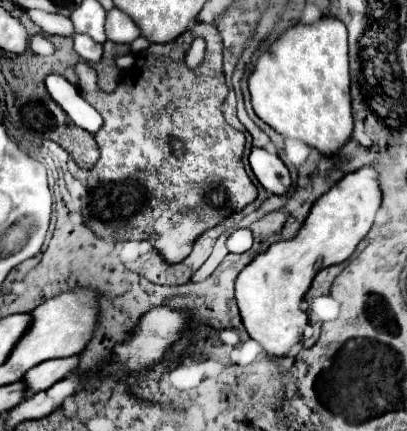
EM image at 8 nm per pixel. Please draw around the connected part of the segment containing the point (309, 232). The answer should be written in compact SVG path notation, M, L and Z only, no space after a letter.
M363 167L346 174L312 206L296 238L272 244L268 252L256 256L240 272L236 278L236 300L240 306L242 322L250 338L254 338L268 354L284 358L292 354L296 344L302 344L308 314L300 308L300 304L314 276L322 268L342 264L354 254L356 246L372 228L380 202L382 190L375 168Z

